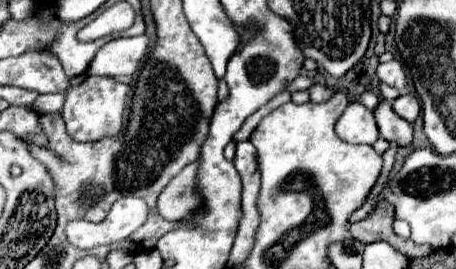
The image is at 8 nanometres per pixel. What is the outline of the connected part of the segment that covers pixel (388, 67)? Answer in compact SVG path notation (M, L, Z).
M391 60L387 64L379 64L377 78L379 78L379 82L389 84L389 86L393 86L397 90L403 90L405 84L407 84L405 72L403 72L403 66L401 66L399 60Z

